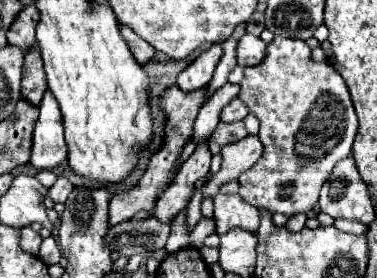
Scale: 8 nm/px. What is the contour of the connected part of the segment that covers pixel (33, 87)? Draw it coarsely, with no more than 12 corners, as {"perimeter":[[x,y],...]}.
{"perimeter":[[30,48],[22,66],[22,98],[38,106],[46,90],[40,52]]}

